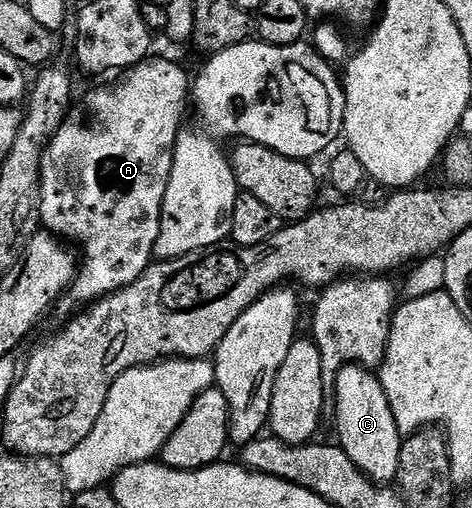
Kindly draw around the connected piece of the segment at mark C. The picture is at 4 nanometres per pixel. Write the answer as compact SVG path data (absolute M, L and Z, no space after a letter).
M346 366L335 375L333 387L335 393L335 430L339 433L338 445L357 464L357 468L372 482L391 484L399 476L399 457L403 447L404 435L399 433L397 420L393 420L393 408L389 408L389 400L385 396L385 388L379 382L378 373L365 366Z

